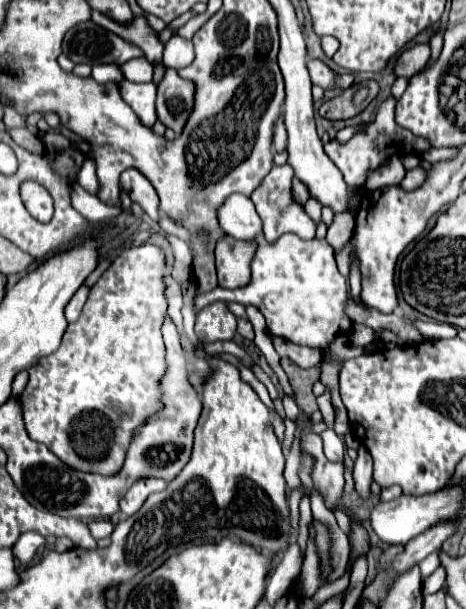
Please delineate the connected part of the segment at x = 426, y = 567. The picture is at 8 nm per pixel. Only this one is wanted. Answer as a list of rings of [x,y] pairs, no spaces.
[[[434,551],[434,553],[428,555],[418,567],[420,567],[420,573],[422,573],[422,577],[424,577],[424,575],[430,575],[438,565],[440,565],[440,561],[438,561],[438,551]]]

